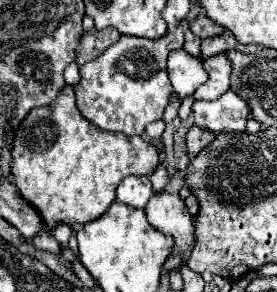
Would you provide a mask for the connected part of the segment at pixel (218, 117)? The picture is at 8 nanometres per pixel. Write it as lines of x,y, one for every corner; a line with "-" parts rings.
228,90
214,102
196,100
192,106
192,116
196,126
206,128
212,134
236,134
244,132
244,126
248,122
248,108
246,102
242,102
232,90

